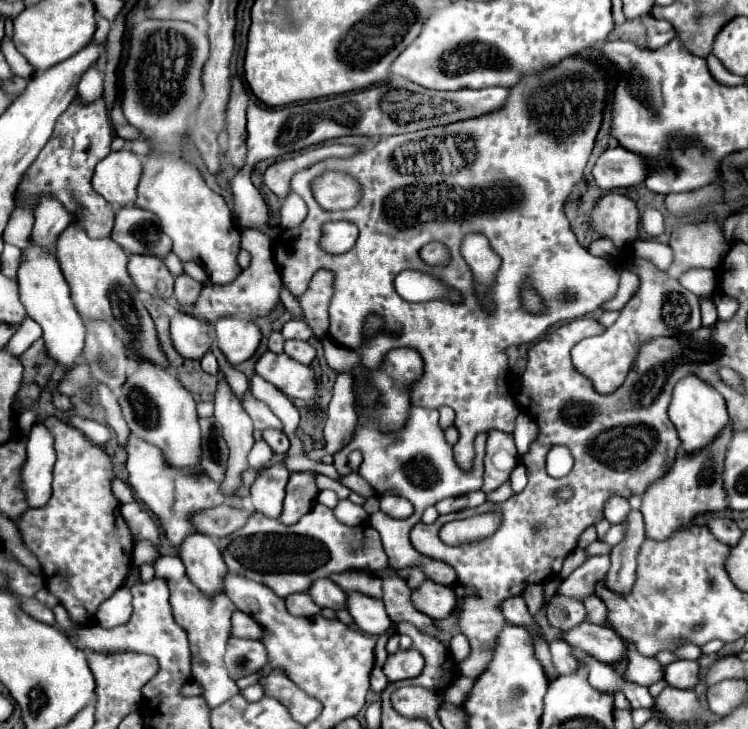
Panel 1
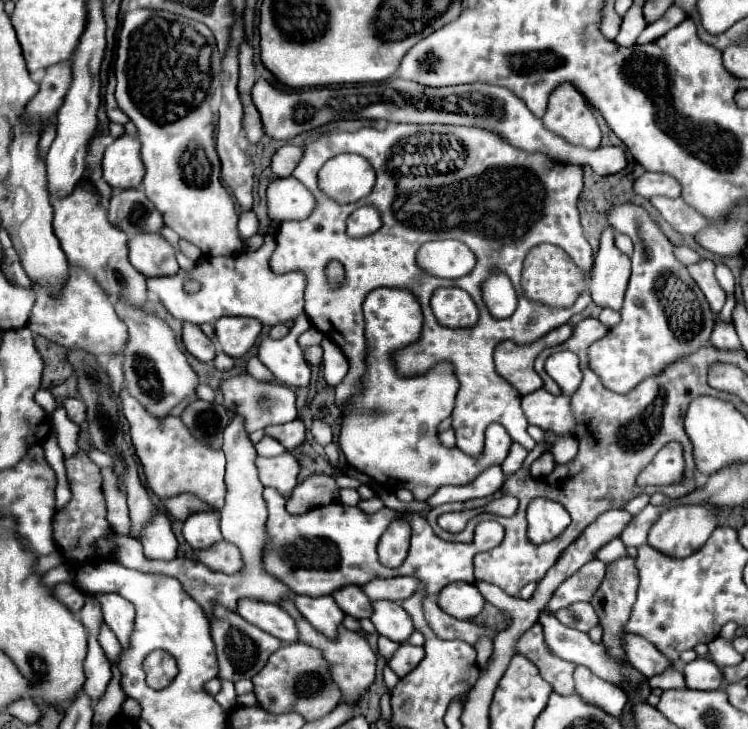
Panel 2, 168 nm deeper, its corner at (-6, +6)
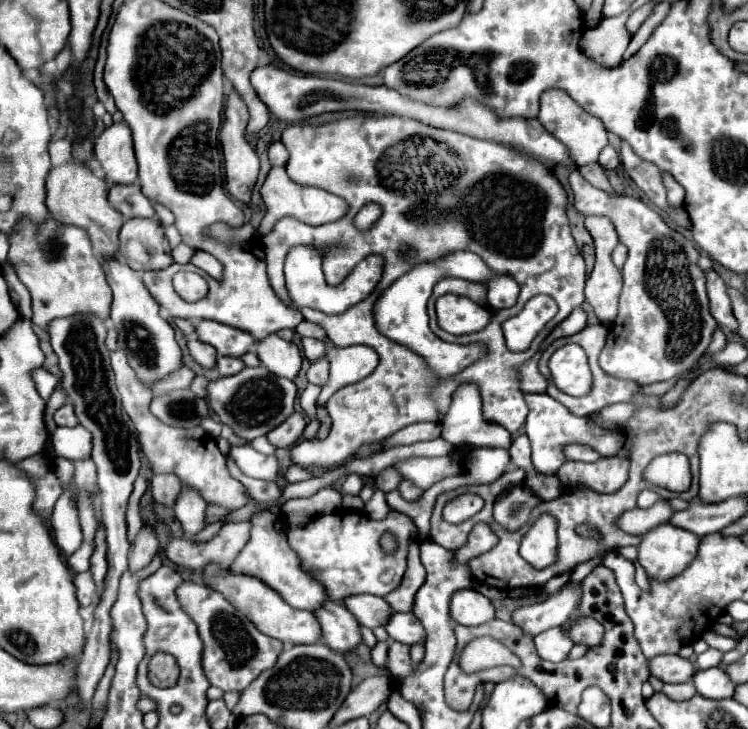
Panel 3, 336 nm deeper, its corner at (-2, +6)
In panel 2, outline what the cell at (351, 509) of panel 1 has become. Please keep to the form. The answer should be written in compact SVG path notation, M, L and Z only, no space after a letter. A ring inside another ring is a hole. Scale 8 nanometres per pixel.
M373 496L371 500L361 500L361 502L359 502L359 508L361 508L363 512L367 512L367 514L375 514L375 512L379 512L379 510L383 508L383 502L381 502L381 498Z

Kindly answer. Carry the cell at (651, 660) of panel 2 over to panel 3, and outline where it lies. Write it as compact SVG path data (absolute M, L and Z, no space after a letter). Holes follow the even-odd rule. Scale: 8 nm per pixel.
M659 654L649 660L649 670L651 670L651 676L659 678L661 682L681 684L691 680L695 666L677 654Z

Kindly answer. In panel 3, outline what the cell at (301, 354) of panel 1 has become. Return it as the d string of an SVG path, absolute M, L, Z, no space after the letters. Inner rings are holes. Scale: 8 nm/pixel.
M317 358L311 362L307 370L307 380L317 386L323 386L323 382L327 382L327 360L325 358Z

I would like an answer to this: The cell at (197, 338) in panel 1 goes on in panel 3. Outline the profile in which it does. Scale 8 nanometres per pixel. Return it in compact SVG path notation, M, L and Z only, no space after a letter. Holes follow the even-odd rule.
M189 340L187 342L187 348L189 348L189 354L193 356L193 360L205 368L213 368L215 366L215 348L201 342L201 340Z

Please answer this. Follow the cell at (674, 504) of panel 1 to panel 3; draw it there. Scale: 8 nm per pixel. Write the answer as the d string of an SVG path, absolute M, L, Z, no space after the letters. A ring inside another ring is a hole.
M663 522L651 528L641 536L639 562L645 568L647 576L667 580L683 572L687 564L695 558L699 548L699 536L673 526L671 522Z

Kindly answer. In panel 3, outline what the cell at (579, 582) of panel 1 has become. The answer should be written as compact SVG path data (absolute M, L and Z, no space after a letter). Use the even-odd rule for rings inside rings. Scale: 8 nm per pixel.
M567 582L559 592L551 594L539 606L531 604L517 608L513 612L513 620L531 636L553 626L563 626L569 620L569 616L579 608L581 594L581 582Z

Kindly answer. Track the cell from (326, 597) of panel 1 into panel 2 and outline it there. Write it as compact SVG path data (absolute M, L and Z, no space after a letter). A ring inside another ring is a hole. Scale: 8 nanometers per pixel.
M345 586L333 592L333 598L345 614L357 620L371 616L371 598L367 598L367 594L363 594L359 586Z

